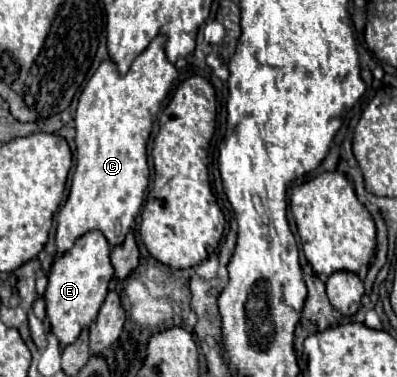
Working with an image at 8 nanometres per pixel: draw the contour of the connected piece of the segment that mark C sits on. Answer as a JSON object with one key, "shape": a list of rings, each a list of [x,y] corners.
{"shape":[[[156,37],[146,51],[142,51],[134,63],[130,65],[126,75],[116,73],[116,65],[106,59],[98,71],[92,75],[90,83],[84,87],[78,109],[76,109],[76,171],[72,175],[72,187],[64,207],[58,211],[58,227],[56,227],[56,251],[62,255],[72,249],[74,241],[84,233],[98,229],[110,243],[110,247],[118,247],[124,243],[142,203],[144,193],[150,183],[150,169],[146,159],[146,143],[152,133],[152,117],[158,115],[162,101],[166,99],[178,71],[172,63],[168,63],[164,55],[166,37]]]}

